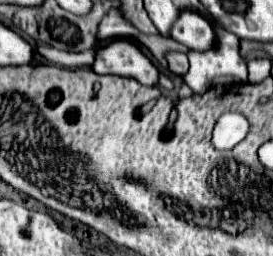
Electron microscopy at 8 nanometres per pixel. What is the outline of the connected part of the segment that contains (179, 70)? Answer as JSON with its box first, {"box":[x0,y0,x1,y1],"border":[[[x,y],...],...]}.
{"box":[168,53,188,75],"border":[[[170,53],[168,67],[174,75],[186,75],[188,73],[188,57],[184,53]]]}

